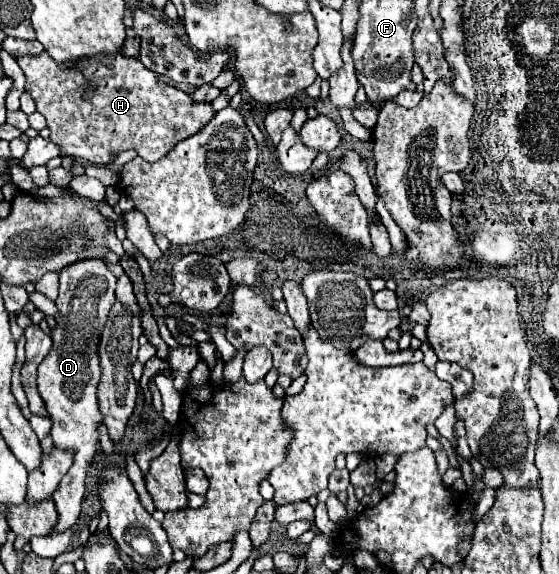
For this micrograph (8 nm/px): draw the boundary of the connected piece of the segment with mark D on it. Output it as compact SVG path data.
M85 258L85 260L69 264L69 268L63 268L59 272L59 296L55 300L55 304L59 306L59 314L55 318L57 326L51 330L51 338L53 338L55 348L39 364L39 378L37 378L39 392L43 394L45 400L49 400L49 414L51 414L51 422L53 422L51 438L53 438L55 448L75 452L73 466L63 476L55 494L53 494L53 502L57 506L59 516L61 516L61 520L57 522L57 532L63 532L69 526L73 526L77 522L79 514L81 514L81 502L85 498L85 476L87 476L87 468L91 466L91 460L95 456L95 444L99 440L97 424L103 418L101 418L101 412L97 408L97 394L95 394L97 392L97 380L99 380L99 374L101 374L99 360L97 360L97 338L99 338L101 328L107 320L109 308L115 300L115 284L117 284L117 278L107 268L105 258Z

